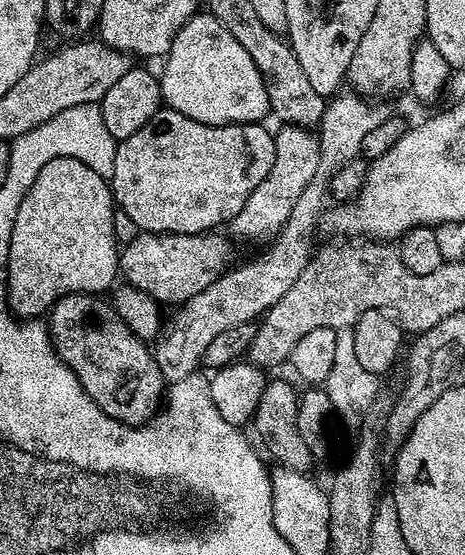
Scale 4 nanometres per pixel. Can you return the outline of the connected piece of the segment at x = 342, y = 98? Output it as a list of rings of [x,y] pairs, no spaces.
[[[338,92],[328,99],[317,134],[319,168],[315,168],[311,184],[303,188],[299,200],[295,200],[295,208],[291,208],[291,216],[272,239],[273,247],[242,266],[234,265],[226,269],[215,280],[215,284],[203,288],[199,296],[191,296],[191,300],[183,303],[178,309],[181,311],[170,322],[168,319],[156,343],[158,346],[155,346],[155,357],[166,383],[172,384],[191,376],[202,365],[207,348],[211,345],[211,340],[215,340],[215,336],[221,335],[226,328],[235,328],[235,324],[257,322],[291,289],[291,284],[299,280],[303,268],[307,268],[315,253],[313,233],[317,230],[317,221],[326,217],[331,206],[329,185],[335,172],[339,172],[343,164],[358,158],[367,132],[372,132],[378,124],[383,124],[383,120],[391,116],[391,110],[387,107],[372,106],[369,103],[372,101],[356,92],[345,93]]]

